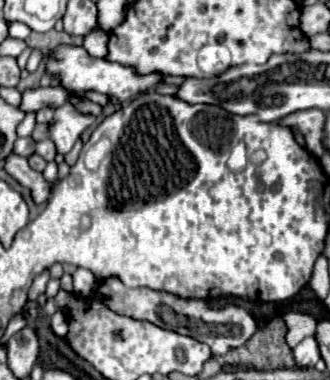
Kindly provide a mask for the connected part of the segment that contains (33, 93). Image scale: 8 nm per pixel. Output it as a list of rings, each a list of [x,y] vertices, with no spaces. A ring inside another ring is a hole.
[[[26,88],[22,92],[22,102],[20,102],[20,110],[22,112],[38,112],[40,108],[58,108],[64,102],[68,102],[68,92],[64,88]]]

